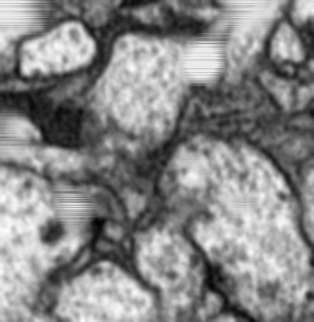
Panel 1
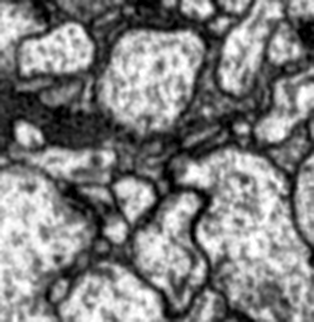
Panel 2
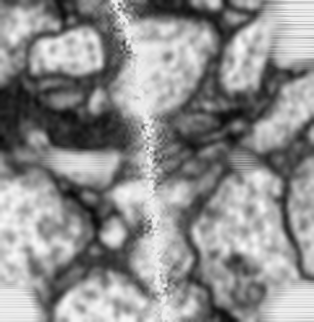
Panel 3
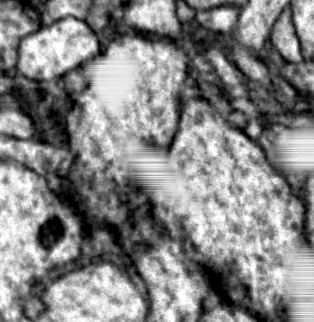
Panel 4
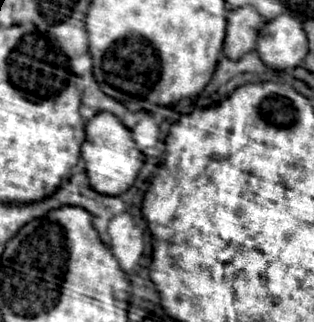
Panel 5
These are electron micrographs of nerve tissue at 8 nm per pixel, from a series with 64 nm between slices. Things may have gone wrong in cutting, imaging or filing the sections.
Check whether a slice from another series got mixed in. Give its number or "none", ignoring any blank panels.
5

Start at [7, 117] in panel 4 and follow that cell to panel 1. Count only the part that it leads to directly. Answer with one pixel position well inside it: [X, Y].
[19, 129]

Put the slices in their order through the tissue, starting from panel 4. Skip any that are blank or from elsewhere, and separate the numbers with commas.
4, 1, 2, 3

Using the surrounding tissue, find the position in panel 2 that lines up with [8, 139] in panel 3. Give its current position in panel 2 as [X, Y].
[4, 143]

